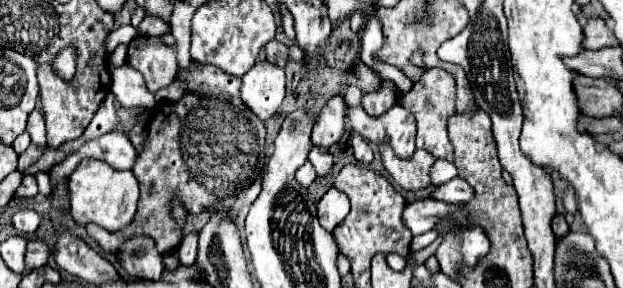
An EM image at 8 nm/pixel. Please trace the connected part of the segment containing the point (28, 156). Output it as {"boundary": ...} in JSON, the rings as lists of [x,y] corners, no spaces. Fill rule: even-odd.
{"boundary":[[[31,144],[31,148],[27,148],[23,154],[19,154],[19,166],[17,166],[17,170],[23,172],[23,170],[29,168],[41,154],[43,154],[43,150],[35,150],[35,146]]]}

